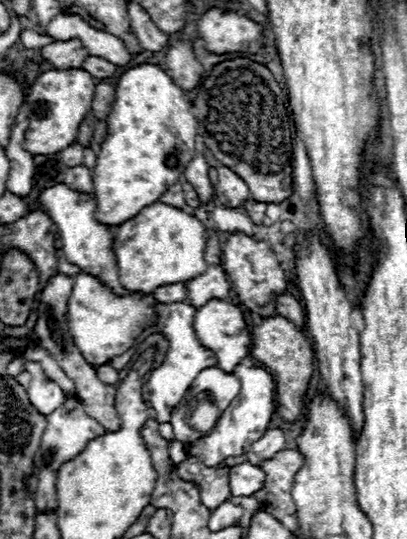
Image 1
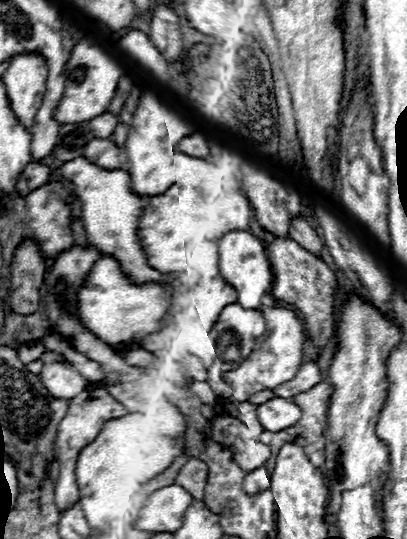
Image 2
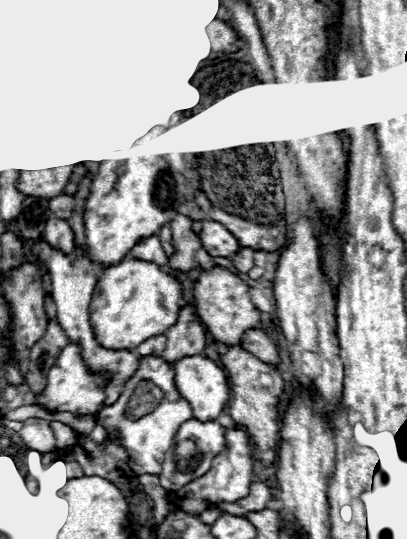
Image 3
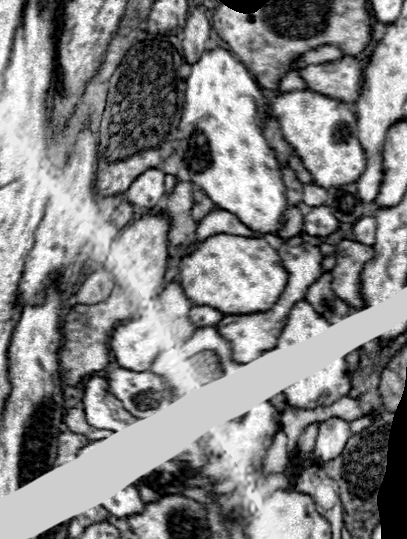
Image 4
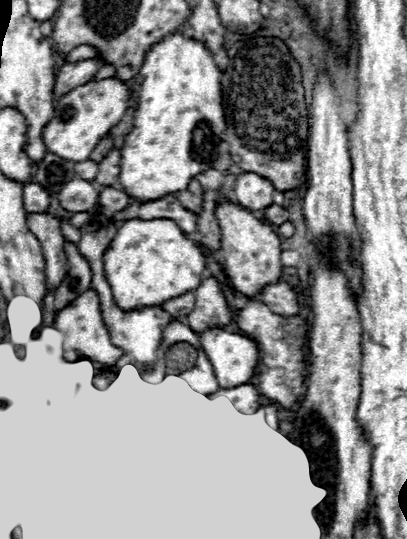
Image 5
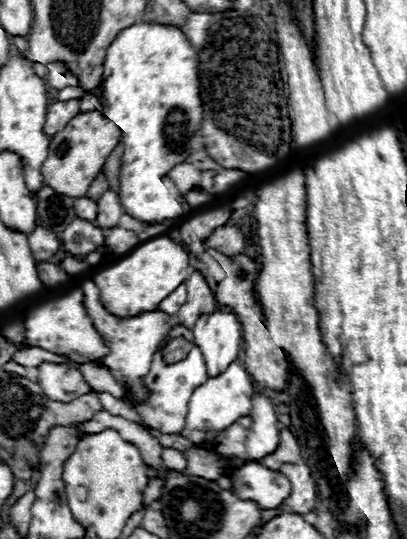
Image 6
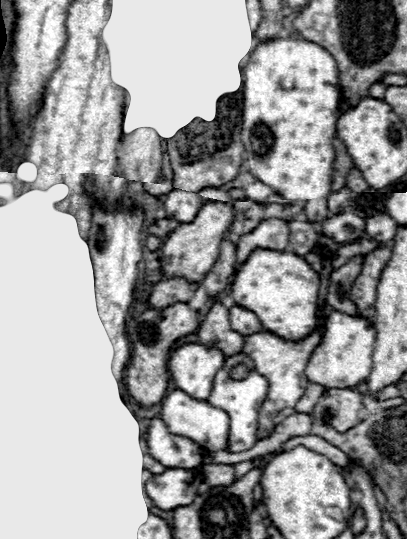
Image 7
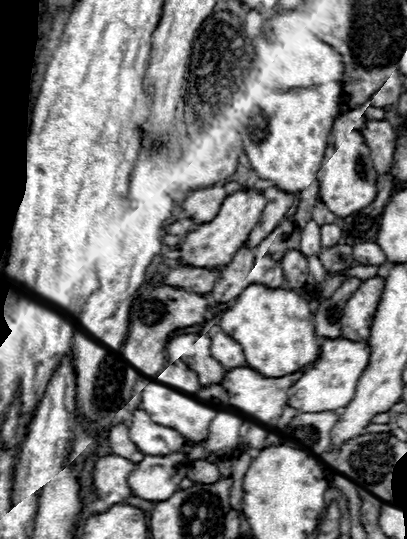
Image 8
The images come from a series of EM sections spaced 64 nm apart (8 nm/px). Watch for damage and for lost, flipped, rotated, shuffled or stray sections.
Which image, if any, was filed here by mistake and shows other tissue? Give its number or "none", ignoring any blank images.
none

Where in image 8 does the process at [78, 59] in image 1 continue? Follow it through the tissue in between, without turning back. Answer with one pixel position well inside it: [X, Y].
[379, 137]

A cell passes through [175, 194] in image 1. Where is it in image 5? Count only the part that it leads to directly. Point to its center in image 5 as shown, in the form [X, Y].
[169, 208]

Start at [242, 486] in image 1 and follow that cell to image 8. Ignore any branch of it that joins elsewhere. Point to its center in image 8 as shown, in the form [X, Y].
[157, 478]

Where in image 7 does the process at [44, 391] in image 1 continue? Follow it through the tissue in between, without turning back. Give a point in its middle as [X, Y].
[339, 408]

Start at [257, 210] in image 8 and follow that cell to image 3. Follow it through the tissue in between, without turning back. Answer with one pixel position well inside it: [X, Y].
[222, 299]

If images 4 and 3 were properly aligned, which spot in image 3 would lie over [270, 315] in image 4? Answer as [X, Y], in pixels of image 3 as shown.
[95, 360]

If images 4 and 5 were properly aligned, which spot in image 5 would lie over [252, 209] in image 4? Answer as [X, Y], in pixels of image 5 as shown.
[146, 186]

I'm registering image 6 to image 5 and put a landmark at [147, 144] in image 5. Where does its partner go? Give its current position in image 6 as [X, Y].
[141, 173]

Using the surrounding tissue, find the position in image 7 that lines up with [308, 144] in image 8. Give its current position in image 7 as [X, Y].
[315, 146]

